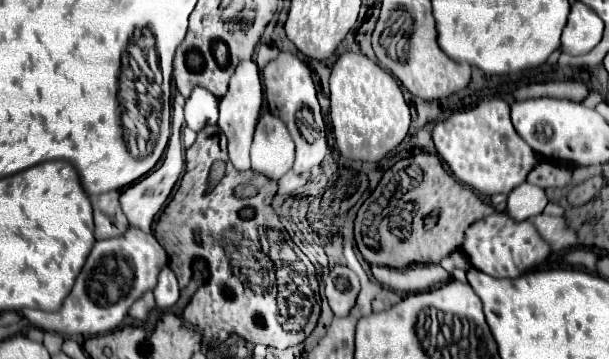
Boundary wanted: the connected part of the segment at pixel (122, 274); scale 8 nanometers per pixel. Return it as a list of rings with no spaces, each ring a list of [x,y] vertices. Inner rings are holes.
[[[129,226],[129,230],[121,238],[95,242],[91,254],[87,256],[87,262],[81,268],[81,274],[75,278],[73,290],[63,300],[57,312],[25,308],[21,310],[21,314],[35,328],[41,328],[45,332],[59,332],[63,336],[73,334],[93,336],[115,330],[127,316],[129,306],[145,290],[153,290],[157,274],[163,266],[167,266],[167,252],[161,248],[155,236],[151,232],[143,234],[141,230]]]

